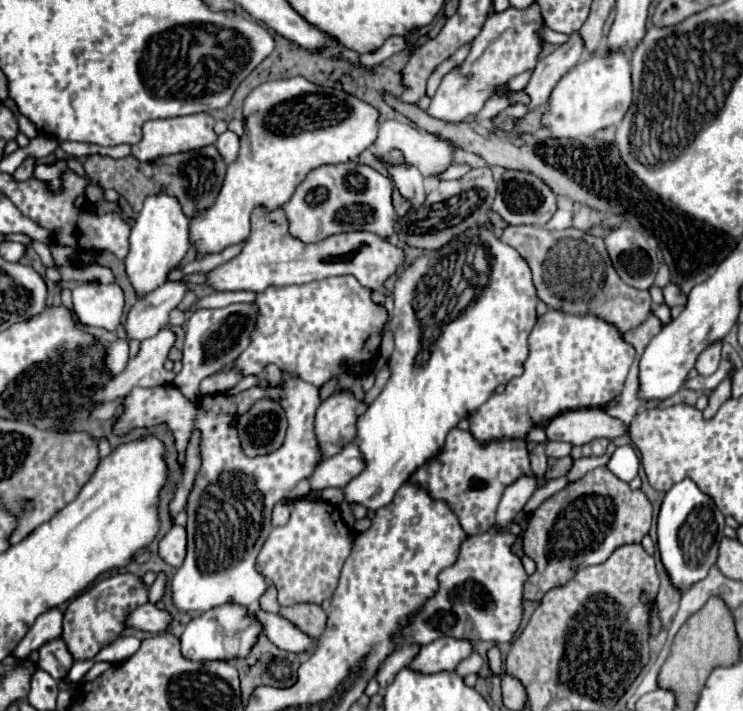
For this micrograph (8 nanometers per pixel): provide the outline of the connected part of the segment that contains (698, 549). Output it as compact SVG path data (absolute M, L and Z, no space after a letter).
M692 479L676 483L664 497L658 515L658 547L662 563L672 579L672 583L686 591L696 581L704 579L708 569L718 559L718 545L724 531L724 515L714 505L712 497L702 493Z

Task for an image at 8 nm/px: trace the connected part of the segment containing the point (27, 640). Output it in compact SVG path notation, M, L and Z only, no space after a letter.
M50 609L42 613L36 623L30 627L30 631L24 635L24 639L16 645L16 649L10 653L16 661L24 661L30 657L32 651L38 651L48 641L54 641L62 635L62 613L58 609Z

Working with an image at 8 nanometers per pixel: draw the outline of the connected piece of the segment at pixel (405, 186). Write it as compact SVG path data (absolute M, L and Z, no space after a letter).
M392 149L384 155L386 159L386 169L390 173L392 183L398 187L398 191L410 199L412 207L422 205L426 193L424 193L424 179L420 175L420 171L412 165L408 165L408 161L404 159L404 155L398 149Z

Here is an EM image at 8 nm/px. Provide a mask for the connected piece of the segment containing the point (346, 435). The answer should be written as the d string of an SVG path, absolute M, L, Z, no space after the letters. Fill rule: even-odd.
M334 393L316 411L314 433L322 461L340 453L340 449L354 441L356 419L366 411L366 405L354 399L352 393Z

